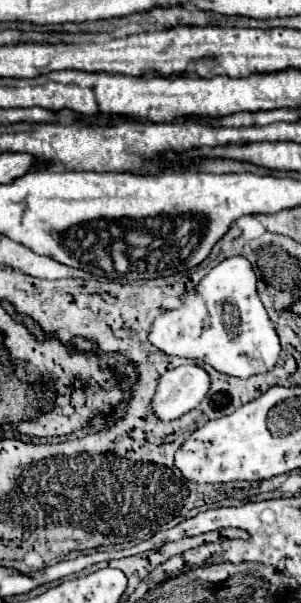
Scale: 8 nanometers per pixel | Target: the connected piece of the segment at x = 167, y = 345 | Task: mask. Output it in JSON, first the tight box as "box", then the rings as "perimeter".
{"box":[149,256,279,378],"perimeter":[[[243,256],[215,266],[199,286],[183,298],[183,306],[163,312],[149,334],[149,342],[167,356],[203,360],[217,372],[237,378],[263,374],[277,364],[279,338],[255,290],[255,272]]]}

